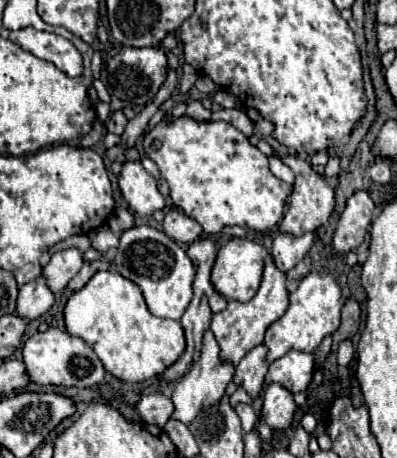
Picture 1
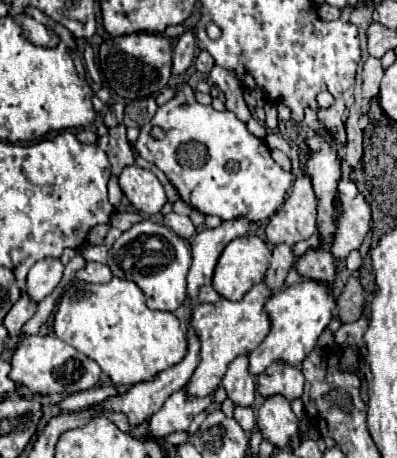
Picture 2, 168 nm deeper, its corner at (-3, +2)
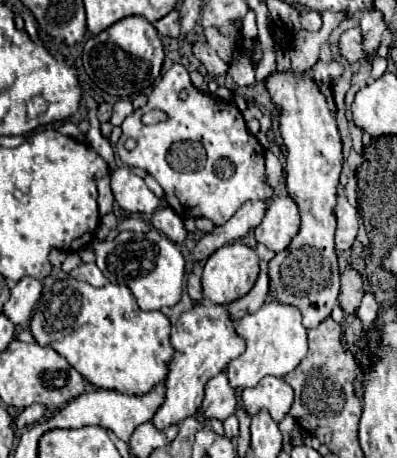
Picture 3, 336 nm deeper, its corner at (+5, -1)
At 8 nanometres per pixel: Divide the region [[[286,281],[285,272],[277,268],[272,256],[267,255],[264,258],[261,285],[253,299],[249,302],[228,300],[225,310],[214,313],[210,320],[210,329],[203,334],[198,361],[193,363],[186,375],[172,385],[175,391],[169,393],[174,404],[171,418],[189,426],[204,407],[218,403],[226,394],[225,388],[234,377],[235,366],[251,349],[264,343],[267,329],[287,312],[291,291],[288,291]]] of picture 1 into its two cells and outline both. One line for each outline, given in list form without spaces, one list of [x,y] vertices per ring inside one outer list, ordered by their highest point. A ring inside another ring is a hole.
[[[272,256],[264,258],[261,285],[257,294],[249,302],[228,300],[228,305],[221,313],[214,313],[210,320],[210,331],[221,347],[221,359],[238,365],[244,355],[257,345],[264,343],[264,335],[271,324],[275,323],[289,308],[289,295],[286,286],[287,275],[277,268]]]
[[[210,329],[205,330],[198,361],[193,363],[186,375],[180,377],[172,385],[172,387],[175,387],[175,391],[169,393],[174,404],[171,418],[189,426],[197,414],[204,410],[204,407],[218,403],[226,394],[225,388],[232,381],[234,371],[235,365],[233,363],[221,359],[221,347],[218,346],[217,340],[214,339],[213,331],[210,331]]]

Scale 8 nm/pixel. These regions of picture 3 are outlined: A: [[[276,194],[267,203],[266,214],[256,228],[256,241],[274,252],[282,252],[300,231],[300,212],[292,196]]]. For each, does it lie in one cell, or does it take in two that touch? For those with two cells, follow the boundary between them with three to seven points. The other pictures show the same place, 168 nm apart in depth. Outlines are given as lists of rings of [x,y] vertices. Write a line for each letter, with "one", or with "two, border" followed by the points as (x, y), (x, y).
A: one

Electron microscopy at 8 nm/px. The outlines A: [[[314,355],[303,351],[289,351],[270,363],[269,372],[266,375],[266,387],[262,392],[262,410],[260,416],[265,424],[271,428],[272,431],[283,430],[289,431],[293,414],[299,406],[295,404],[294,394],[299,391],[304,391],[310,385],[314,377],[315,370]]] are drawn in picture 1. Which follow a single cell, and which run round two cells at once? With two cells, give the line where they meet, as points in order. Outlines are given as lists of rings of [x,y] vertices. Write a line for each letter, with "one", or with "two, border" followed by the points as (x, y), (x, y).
A: two, border (266, 384), (271, 381), (278, 382), (293, 394)

